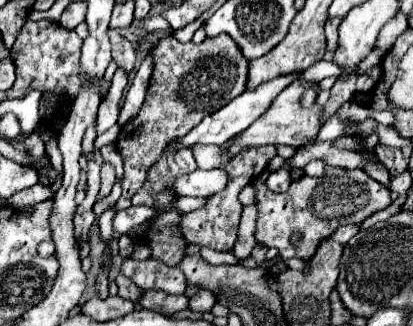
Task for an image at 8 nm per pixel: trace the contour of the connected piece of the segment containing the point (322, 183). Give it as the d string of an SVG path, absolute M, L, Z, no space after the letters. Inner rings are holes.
M326 167L322 177L308 177L304 175L298 181L292 181L286 193L268 191L262 181L256 181L258 197L258 229L256 241L264 247L276 247L284 261L292 257L310 259L316 253L316 247L322 239L334 233L340 225L360 225L366 217L386 209L392 203L390 189L378 181L374 181L364 169L336 169ZM294 231L302 233L302 241L298 247L290 245L290 235Z

